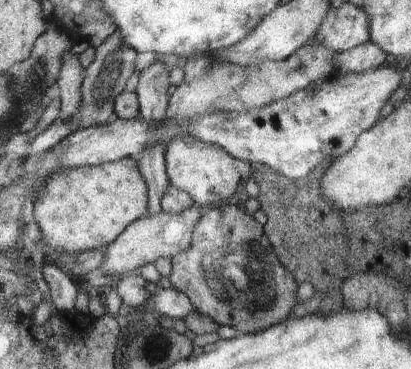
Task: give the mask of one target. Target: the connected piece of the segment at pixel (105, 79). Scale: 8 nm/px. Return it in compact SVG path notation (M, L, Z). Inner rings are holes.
M115 32L101 46L96 48L96 58L88 68L84 70L82 82L82 103L79 107L78 118L80 128L86 128L100 123L106 123L110 115L116 110L116 99L123 92L128 78L135 72L135 59L138 56L128 43L124 41L122 34Z

